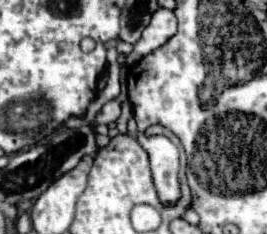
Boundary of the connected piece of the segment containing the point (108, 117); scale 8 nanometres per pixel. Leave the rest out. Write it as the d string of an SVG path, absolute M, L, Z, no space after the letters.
M116 100L106 102L104 108L96 114L96 120L92 120L92 128L96 128L98 124L110 124L120 116L120 104Z

